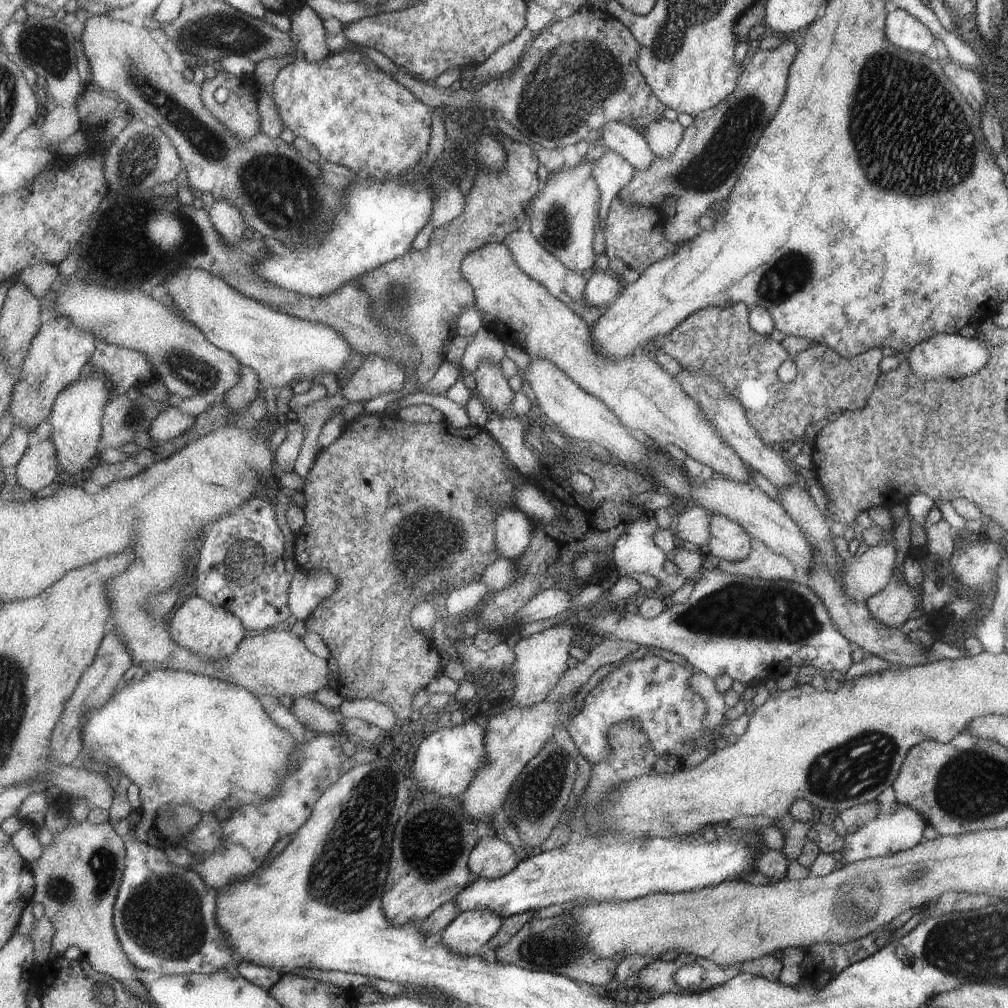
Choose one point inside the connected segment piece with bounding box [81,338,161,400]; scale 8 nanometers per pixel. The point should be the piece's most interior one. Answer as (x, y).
(125, 368)

